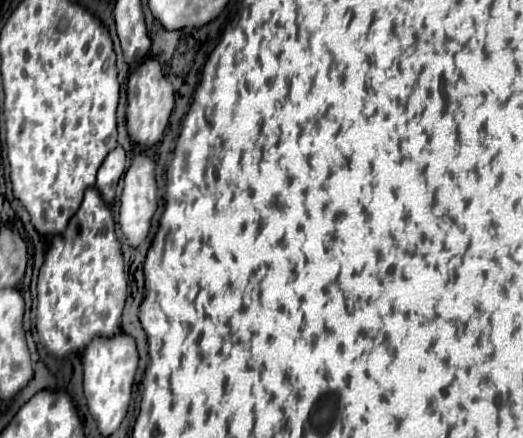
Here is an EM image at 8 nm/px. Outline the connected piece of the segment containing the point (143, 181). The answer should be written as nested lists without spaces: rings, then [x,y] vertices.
[[[144,153],[132,157],[130,169],[124,175],[120,197],[120,229],[124,239],[136,247],[150,231],[150,221],[156,211],[156,179],[154,159]]]

